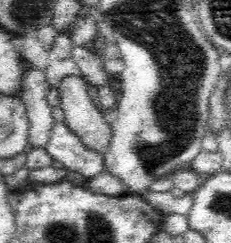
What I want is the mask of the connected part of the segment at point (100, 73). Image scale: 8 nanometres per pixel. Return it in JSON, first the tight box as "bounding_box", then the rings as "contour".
{"bounding_box":[72,46,110,93],"contour":[[[74,46],[72,57],[80,68],[80,77],[87,83],[89,91],[95,93],[110,81],[102,60],[96,55],[96,50],[92,52],[90,48]]]}

